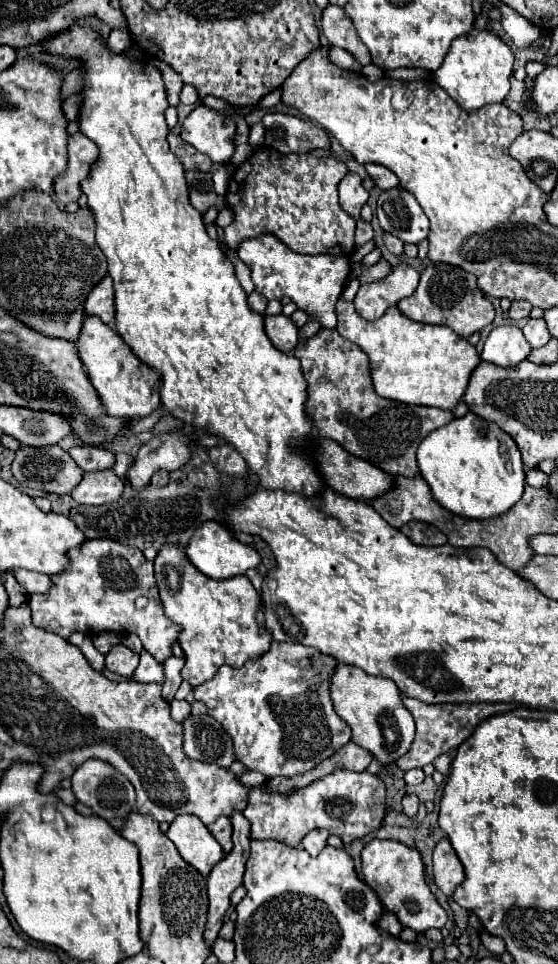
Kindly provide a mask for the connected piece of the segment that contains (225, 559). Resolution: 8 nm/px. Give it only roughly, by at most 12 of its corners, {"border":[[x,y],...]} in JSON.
{"border":[[223,524],[195,530],[185,554],[213,580],[257,568],[259,554]]}

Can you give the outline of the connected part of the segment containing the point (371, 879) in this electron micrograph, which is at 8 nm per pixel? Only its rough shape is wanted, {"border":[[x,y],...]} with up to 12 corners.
{"border":[[399,840],[361,852],[365,882],[405,928],[443,928],[419,852]]}

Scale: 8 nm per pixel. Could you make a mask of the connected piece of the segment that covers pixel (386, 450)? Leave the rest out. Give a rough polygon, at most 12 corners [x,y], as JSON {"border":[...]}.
{"border":[[319,330],[293,356],[317,432],[387,474],[447,410],[377,396],[365,352]]}

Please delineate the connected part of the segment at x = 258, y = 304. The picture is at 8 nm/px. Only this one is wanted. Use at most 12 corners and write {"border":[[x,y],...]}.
{"border":[[255,290],[247,296],[251,310],[265,314],[267,298]]}

